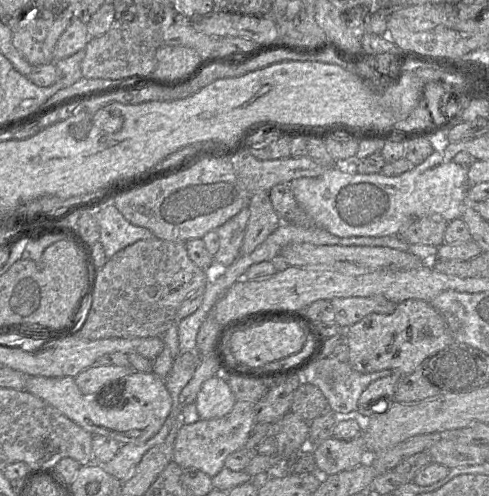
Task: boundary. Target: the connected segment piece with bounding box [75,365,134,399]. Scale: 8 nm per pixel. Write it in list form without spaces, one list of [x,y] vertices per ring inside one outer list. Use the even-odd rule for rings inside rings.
[[[106,365],[106,366],[91,366],[75,377],[75,383],[84,395],[93,396],[97,399],[97,390],[109,391],[110,387],[123,388],[124,381],[113,383],[115,380],[125,379],[134,370],[132,367]]]

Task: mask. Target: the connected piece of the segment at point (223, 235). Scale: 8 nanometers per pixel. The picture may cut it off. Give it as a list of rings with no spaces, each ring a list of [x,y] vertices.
[[[244,207],[216,229],[219,237],[219,249],[213,256],[215,271],[218,268],[227,268],[240,256],[249,214],[249,208]]]

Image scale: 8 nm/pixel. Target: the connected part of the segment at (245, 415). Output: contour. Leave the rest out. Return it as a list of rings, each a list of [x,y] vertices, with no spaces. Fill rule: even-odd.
[[[236,401],[232,410],[223,417],[183,424],[174,442],[172,461],[182,469],[194,468],[212,478],[224,467],[230,454],[245,447],[255,423],[255,403]]]

